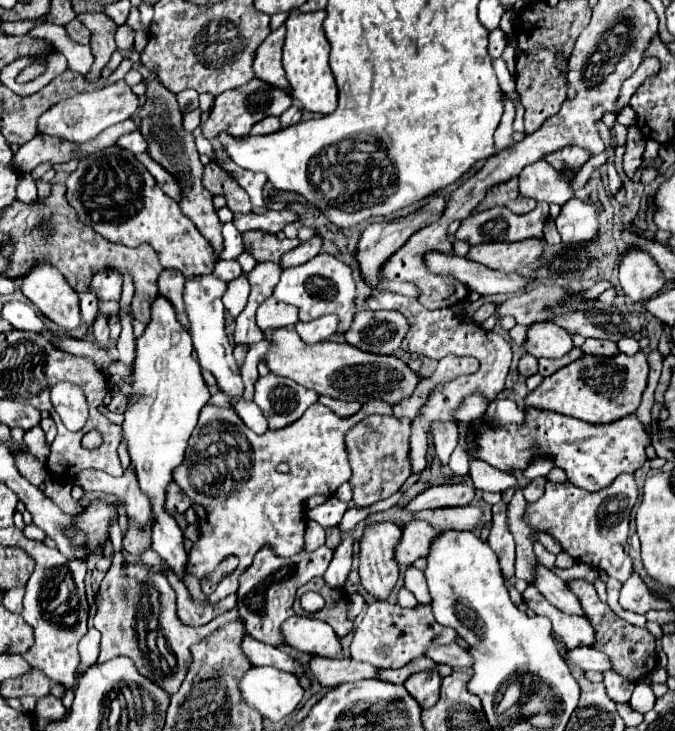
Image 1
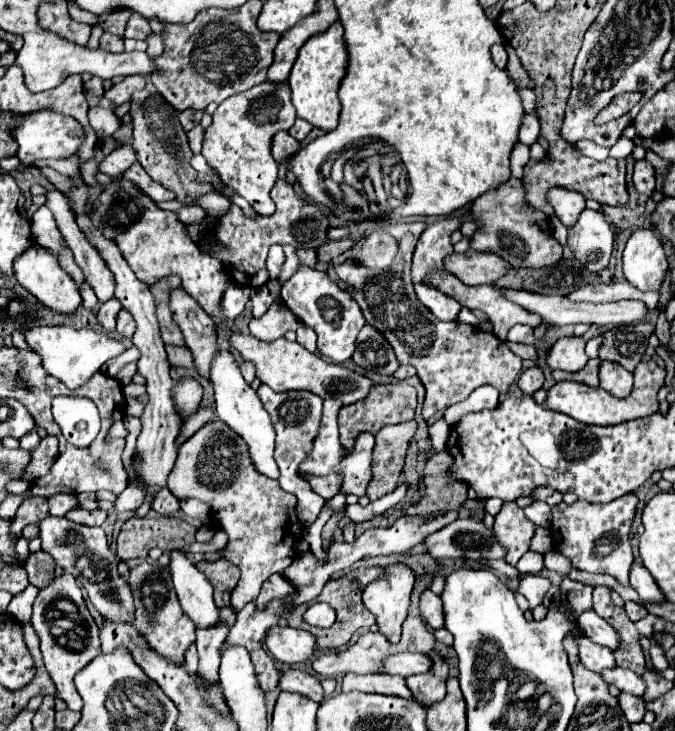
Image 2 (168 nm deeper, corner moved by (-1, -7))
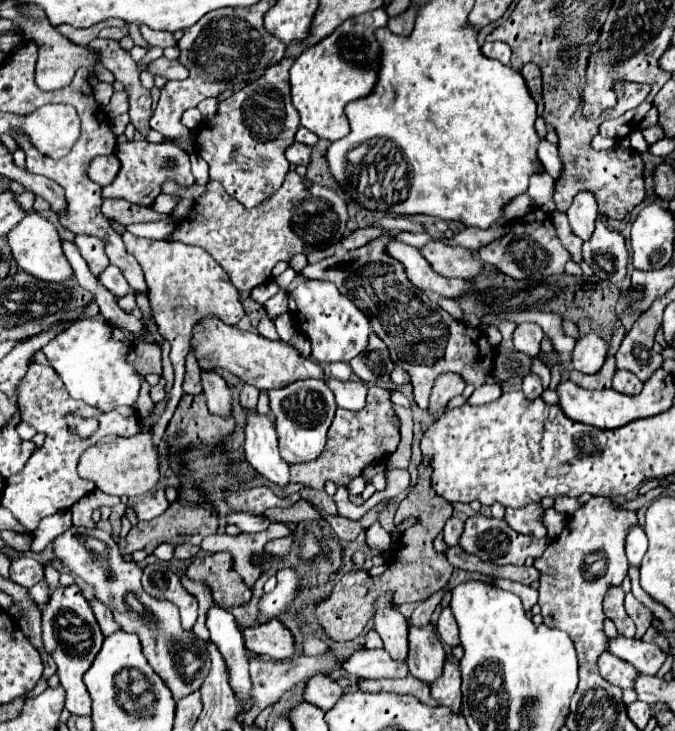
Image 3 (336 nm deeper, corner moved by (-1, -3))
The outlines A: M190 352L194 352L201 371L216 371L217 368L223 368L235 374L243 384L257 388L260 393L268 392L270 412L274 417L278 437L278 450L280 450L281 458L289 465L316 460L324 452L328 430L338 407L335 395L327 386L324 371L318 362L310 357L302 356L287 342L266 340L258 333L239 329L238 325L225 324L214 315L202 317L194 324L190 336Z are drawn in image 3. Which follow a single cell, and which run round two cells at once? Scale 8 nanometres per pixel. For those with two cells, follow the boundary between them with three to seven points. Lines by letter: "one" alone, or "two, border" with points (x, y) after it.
A: two, border (323, 379), (312, 377), (299, 379), (283, 387), (272, 388), (267, 391)

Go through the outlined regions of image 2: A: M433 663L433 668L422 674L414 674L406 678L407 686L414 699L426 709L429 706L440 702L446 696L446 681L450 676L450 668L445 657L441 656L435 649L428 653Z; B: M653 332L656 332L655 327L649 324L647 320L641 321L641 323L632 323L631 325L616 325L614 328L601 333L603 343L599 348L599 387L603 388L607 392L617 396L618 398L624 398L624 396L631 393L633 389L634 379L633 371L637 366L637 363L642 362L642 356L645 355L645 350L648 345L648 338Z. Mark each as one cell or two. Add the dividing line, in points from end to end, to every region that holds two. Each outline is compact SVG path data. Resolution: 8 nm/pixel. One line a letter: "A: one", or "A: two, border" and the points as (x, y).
A: one
B: two, border (600, 359), (616, 361), (631, 373)

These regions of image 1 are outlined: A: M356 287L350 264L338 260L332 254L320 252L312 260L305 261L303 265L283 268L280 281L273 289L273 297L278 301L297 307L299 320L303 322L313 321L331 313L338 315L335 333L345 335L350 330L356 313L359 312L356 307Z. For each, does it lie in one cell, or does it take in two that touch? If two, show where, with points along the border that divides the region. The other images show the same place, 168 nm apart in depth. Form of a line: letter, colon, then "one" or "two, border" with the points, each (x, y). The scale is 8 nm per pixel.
A: one

